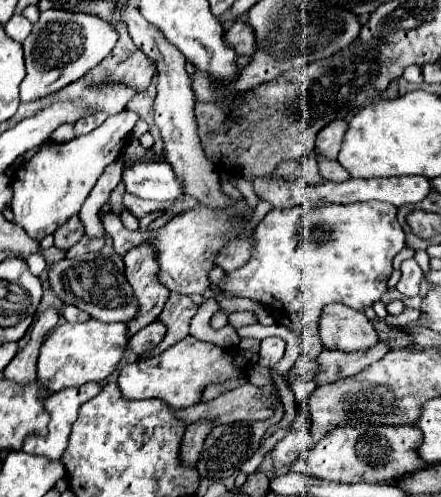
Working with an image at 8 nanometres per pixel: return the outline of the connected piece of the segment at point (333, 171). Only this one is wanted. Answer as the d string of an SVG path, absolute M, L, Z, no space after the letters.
M321 161L319 163L319 173L321 173L321 177L325 181L341 183L341 181L347 181L349 179L349 173L337 161Z

